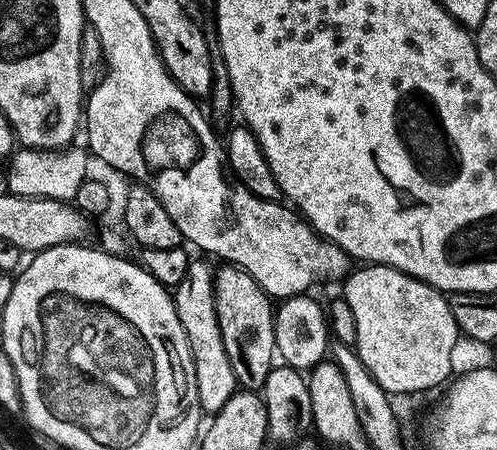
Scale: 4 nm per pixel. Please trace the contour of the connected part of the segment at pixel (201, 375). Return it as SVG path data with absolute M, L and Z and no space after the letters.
M206 259L190 261L187 273L180 284L174 285L173 299L177 318L185 330L187 345L191 348L191 364L195 374L199 407L204 413L214 414L229 402L237 390L233 366L229 354L225 354L225 342L221 342L221 326L217 322L215 305L215 277L213 268L206 264Z

